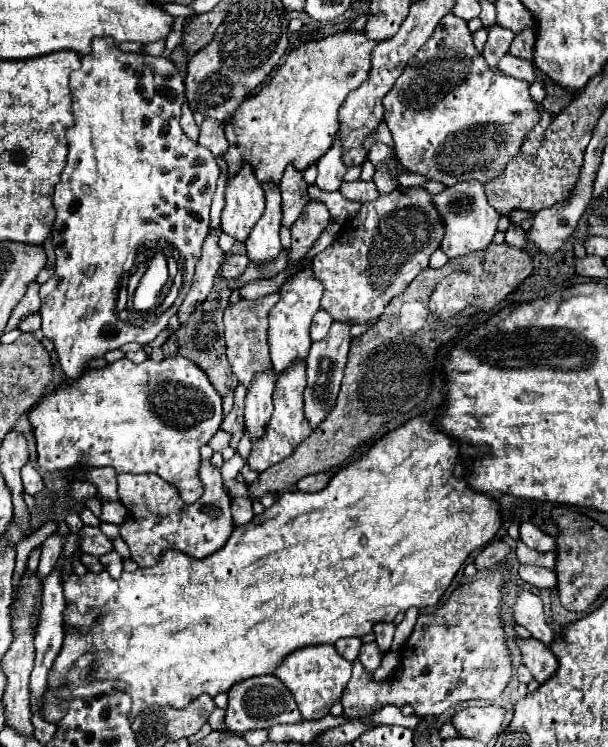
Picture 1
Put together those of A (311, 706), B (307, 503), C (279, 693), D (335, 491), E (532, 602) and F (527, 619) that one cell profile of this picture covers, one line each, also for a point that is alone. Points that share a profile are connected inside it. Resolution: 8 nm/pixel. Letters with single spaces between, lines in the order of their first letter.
A
B D
C
E F

